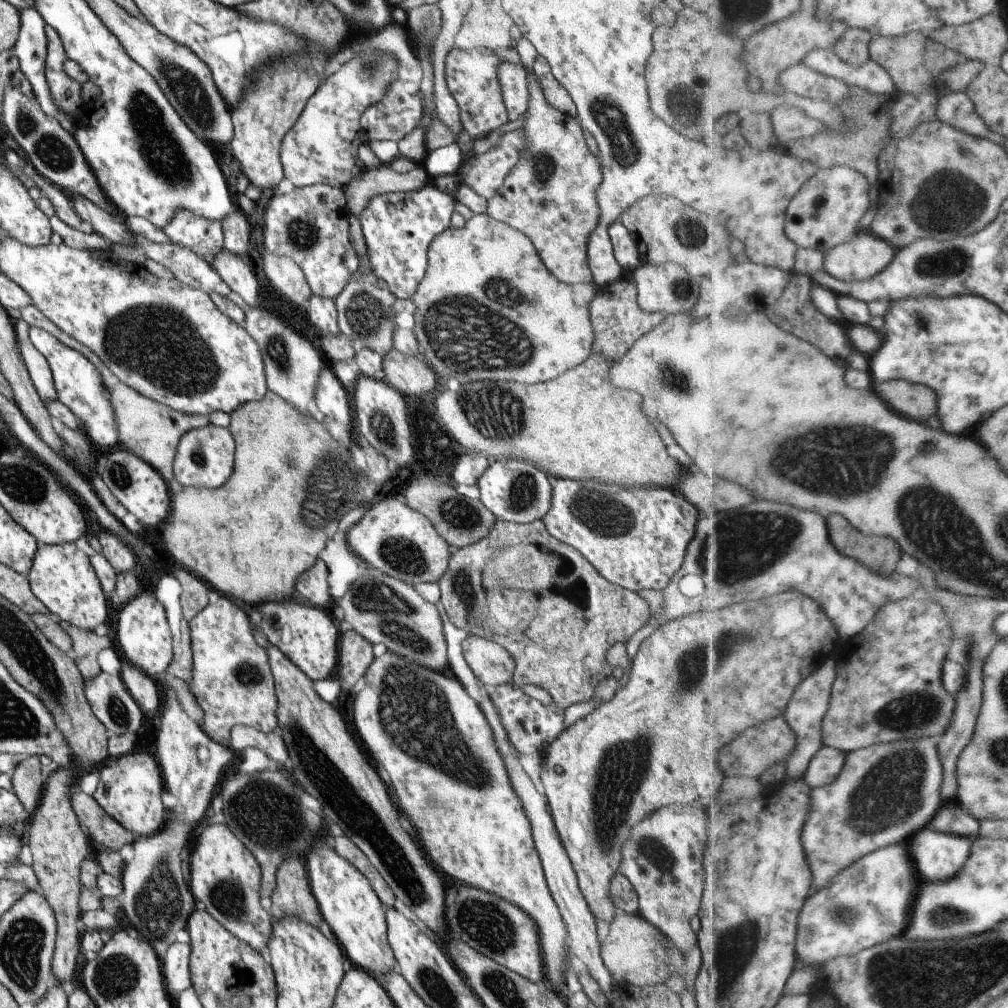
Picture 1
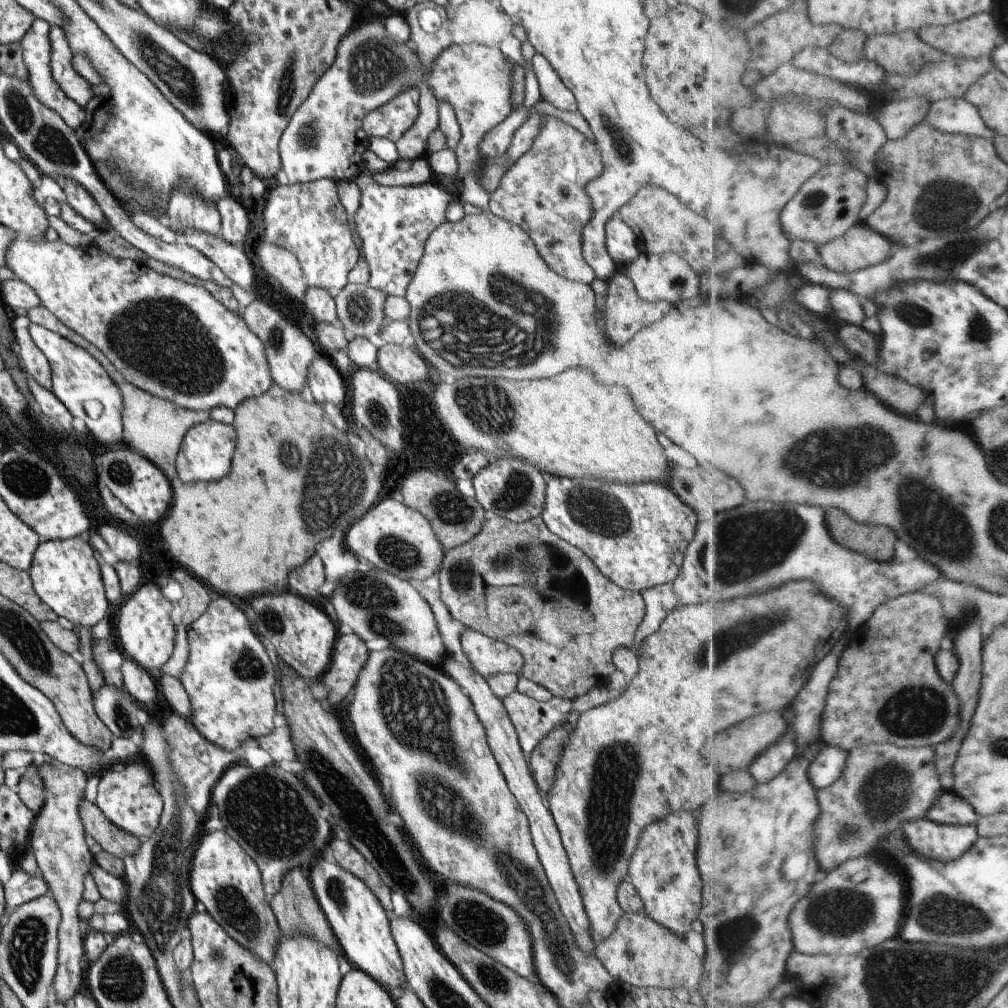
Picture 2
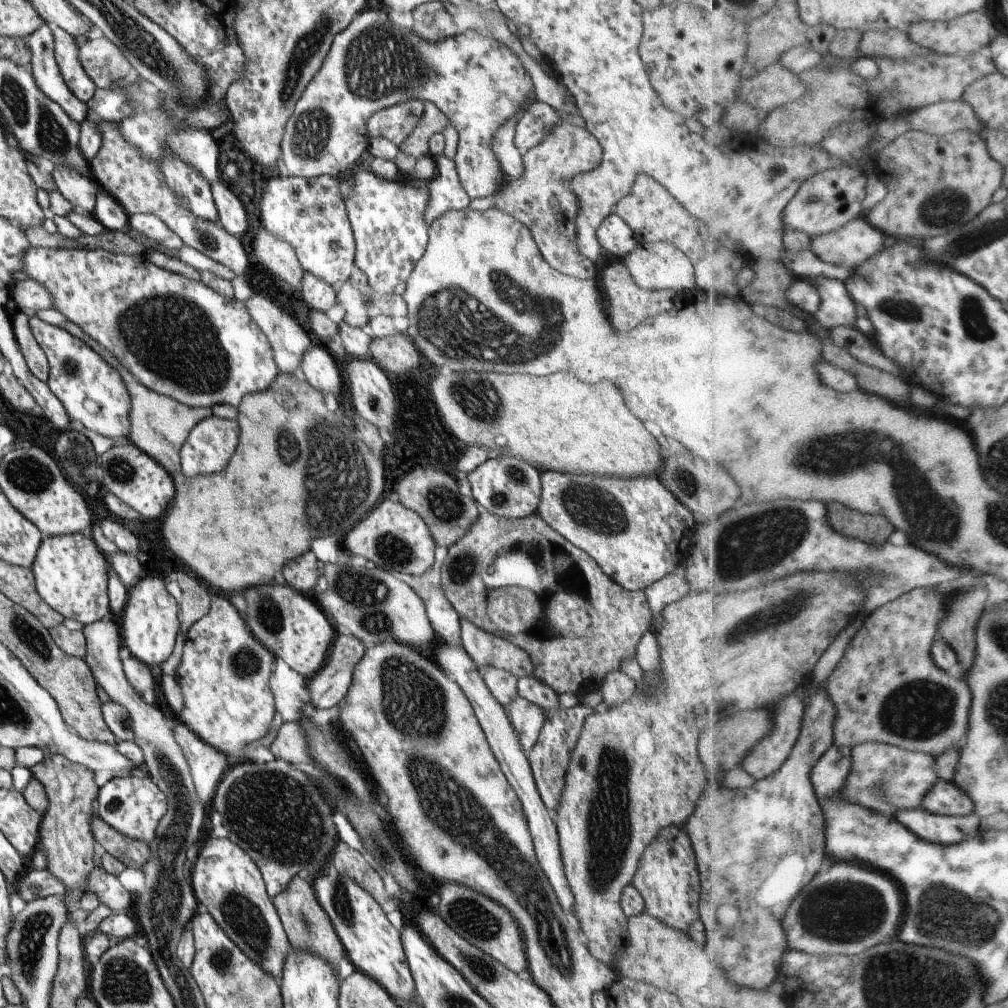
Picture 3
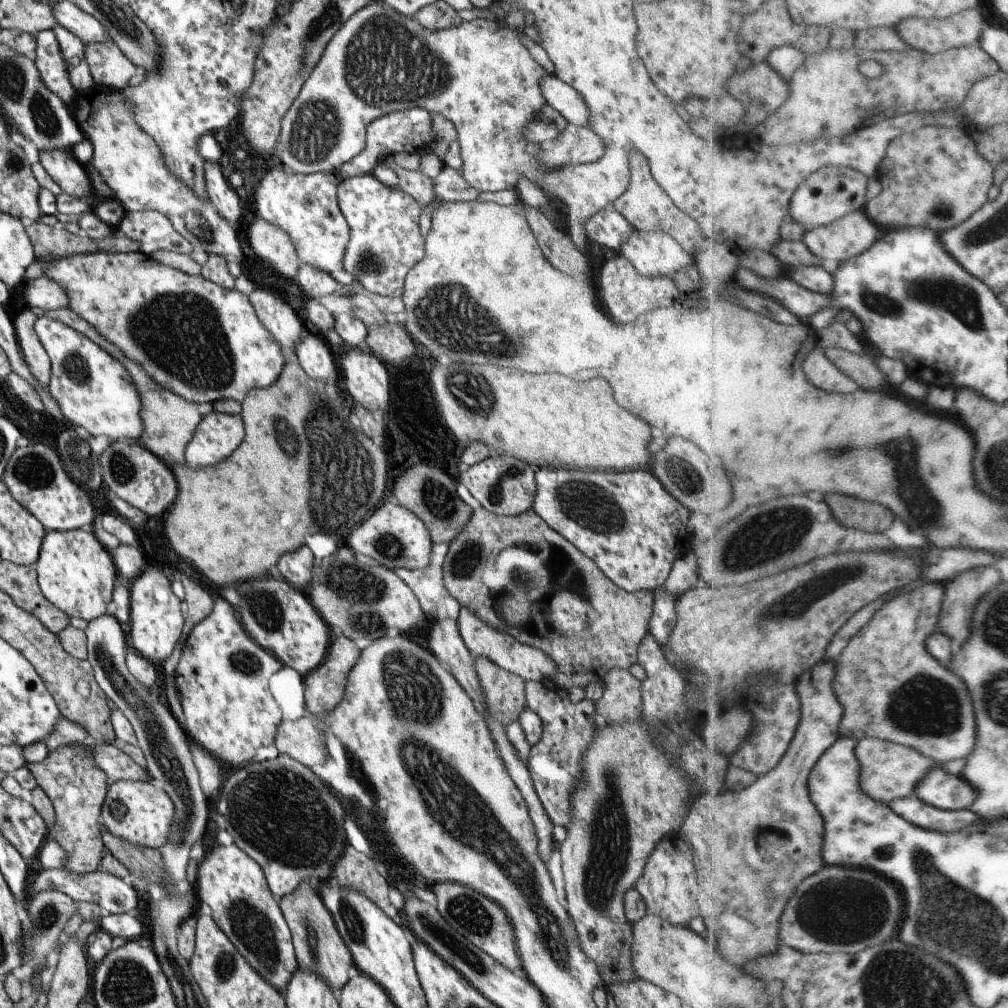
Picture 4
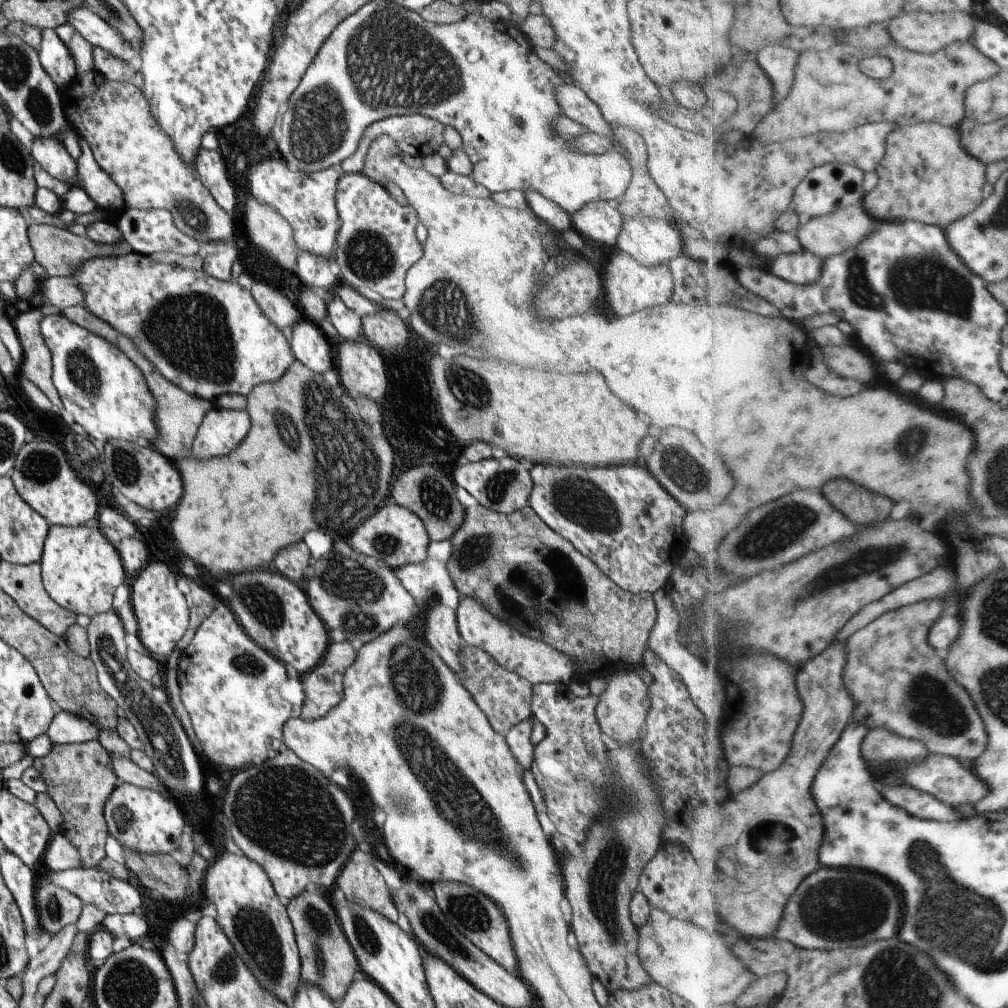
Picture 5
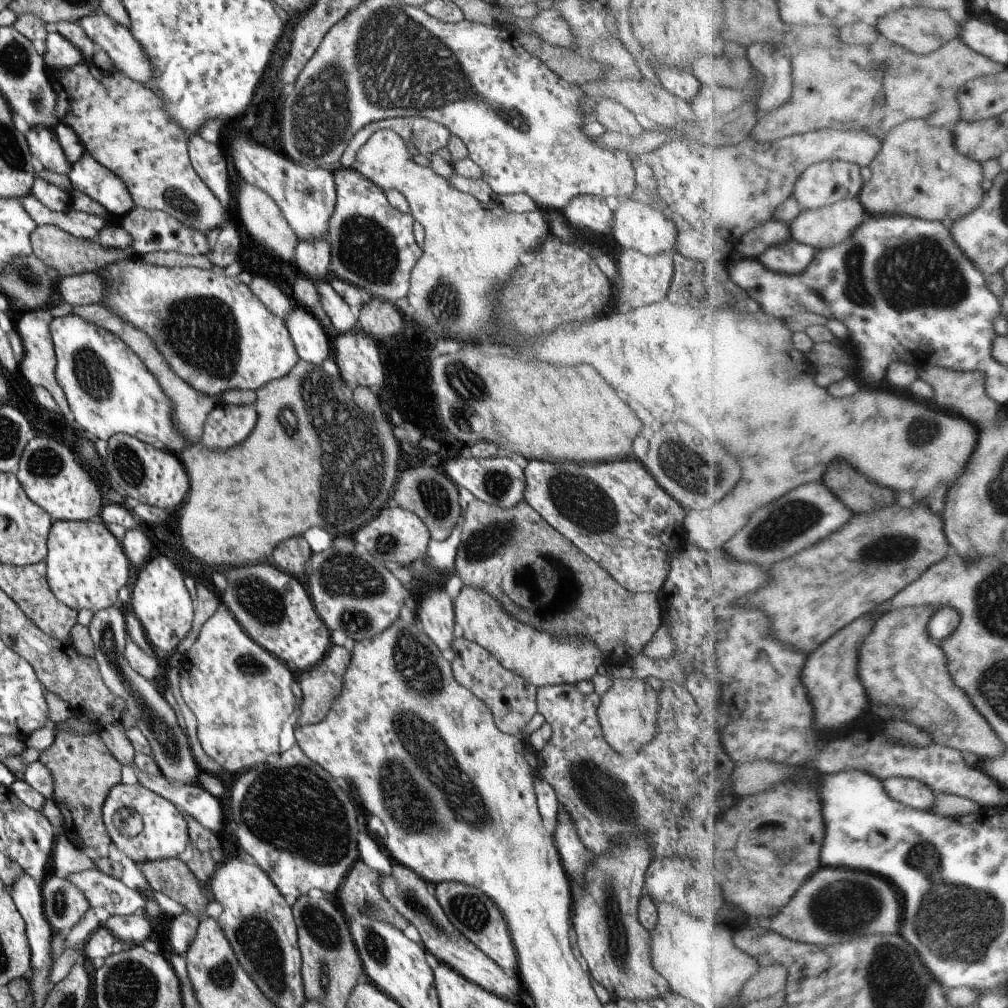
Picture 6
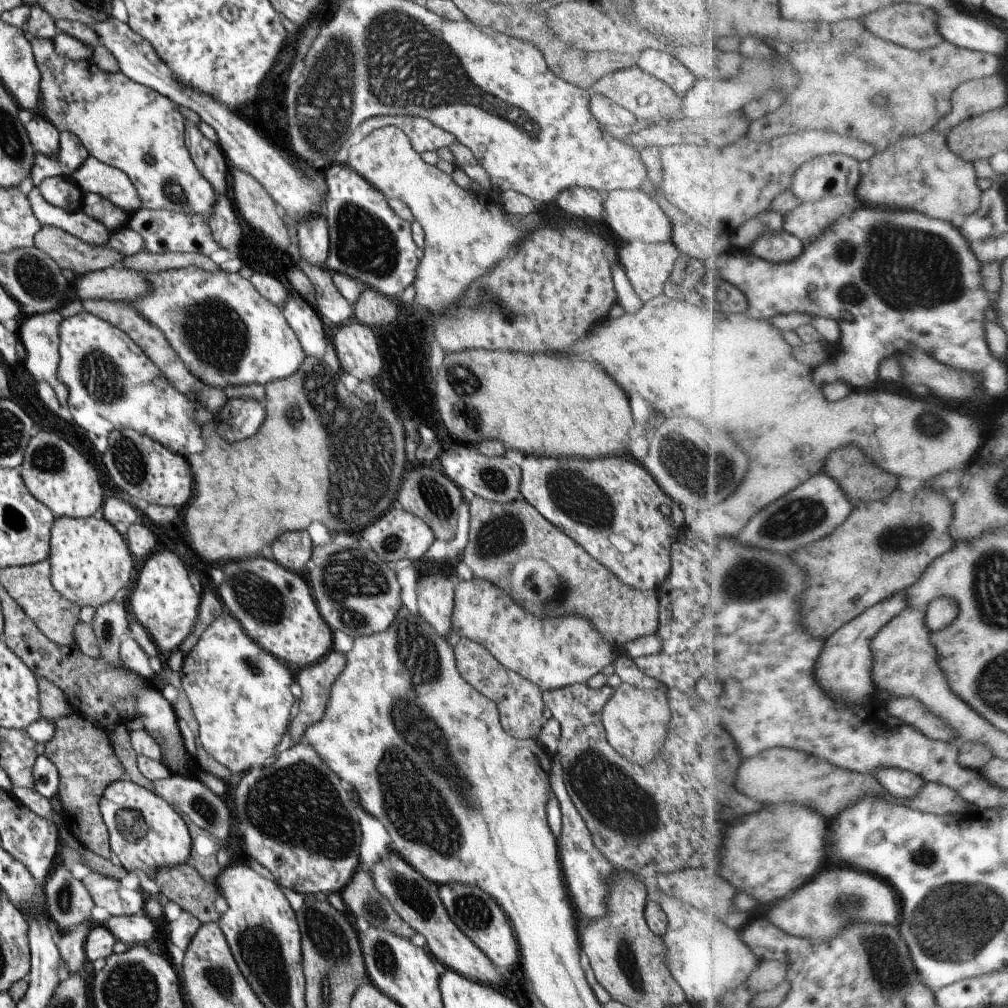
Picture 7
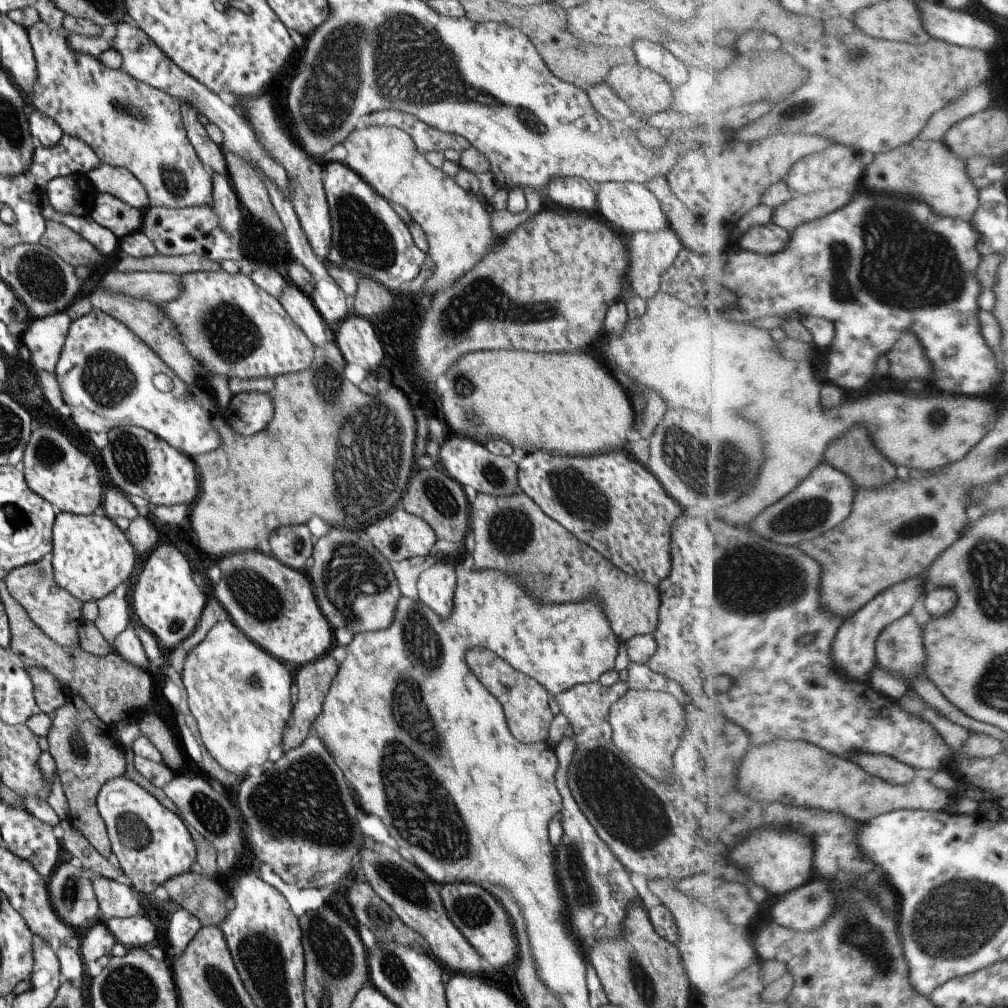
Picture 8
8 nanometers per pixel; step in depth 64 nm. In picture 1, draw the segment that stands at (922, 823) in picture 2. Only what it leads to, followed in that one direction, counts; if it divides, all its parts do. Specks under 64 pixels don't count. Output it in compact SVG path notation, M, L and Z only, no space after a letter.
M932 828L916 831L912 838L912 854L920 862L924 878L931 881L952 880L970 858L974 838L945 833Z

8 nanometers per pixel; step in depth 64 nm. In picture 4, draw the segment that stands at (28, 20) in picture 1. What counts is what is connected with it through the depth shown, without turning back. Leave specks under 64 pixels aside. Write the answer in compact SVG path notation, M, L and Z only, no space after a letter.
M44 29L38 31L35 37L37 38L37 50L34 53L34 60L40 71L41 80L65 102L66 106L73 107L76 92L55 32L52 29Z

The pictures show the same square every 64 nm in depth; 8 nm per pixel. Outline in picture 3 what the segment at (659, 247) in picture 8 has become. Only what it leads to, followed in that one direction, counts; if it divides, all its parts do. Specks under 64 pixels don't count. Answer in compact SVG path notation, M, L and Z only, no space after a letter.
M622 260L605 266L602 274L602 288L604 288L608 297L606 301L607 318L613 329L616 329L619 333L627 333L627 330L639 325L640 322L670 310L672 302L674 302L673 298L677 294L674 289L643 289L634 280Z

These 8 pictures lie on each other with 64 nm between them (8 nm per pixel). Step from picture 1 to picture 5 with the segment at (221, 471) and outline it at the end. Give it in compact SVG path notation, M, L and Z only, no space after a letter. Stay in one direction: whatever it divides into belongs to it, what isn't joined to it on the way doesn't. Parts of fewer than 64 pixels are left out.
M214 405L198 429L191 454L200 459L223 457L246 438L251 427L249 412Z

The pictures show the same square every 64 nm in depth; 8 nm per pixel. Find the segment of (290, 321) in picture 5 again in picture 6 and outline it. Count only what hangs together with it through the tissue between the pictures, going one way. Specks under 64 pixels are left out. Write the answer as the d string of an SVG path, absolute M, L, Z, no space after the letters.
M254 274L249 287L271 313L277 314L285 322L285 316L291 313L294 306L293 297L286 296L278 286L270 284L266 276L260 274Z

